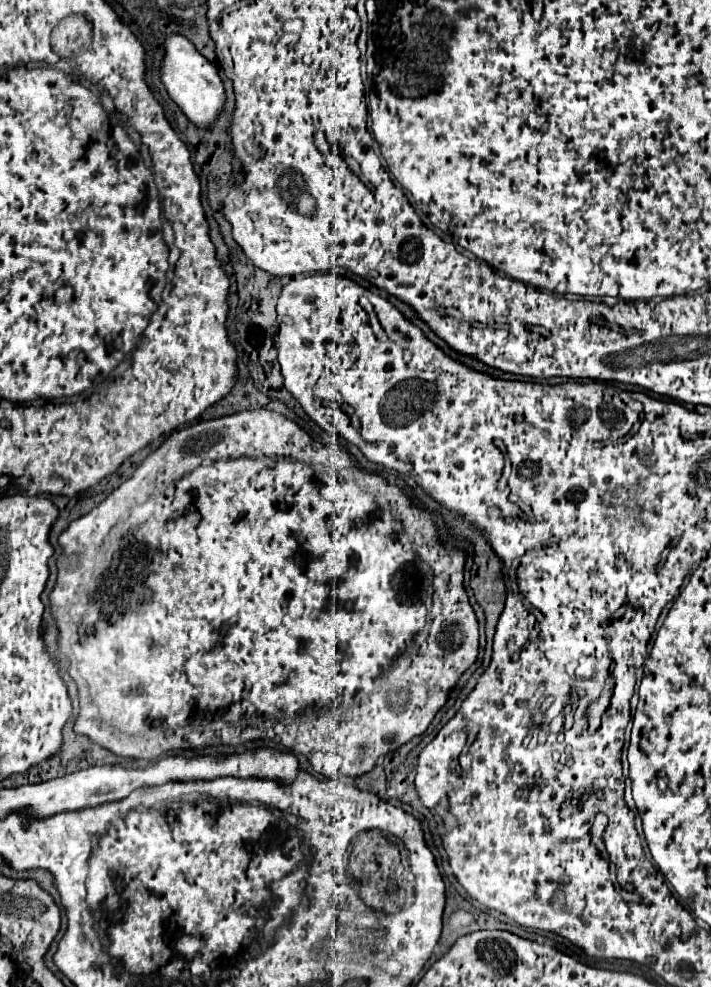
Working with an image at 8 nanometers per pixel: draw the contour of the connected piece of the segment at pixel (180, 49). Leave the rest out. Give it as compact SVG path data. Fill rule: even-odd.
M169 34L163 42L163 60L159 72L163 86L167 88L171 100L181 108L181 112L201 128L211 126L225 102L225 90L217 68L205 56L201 56L185 36Z

